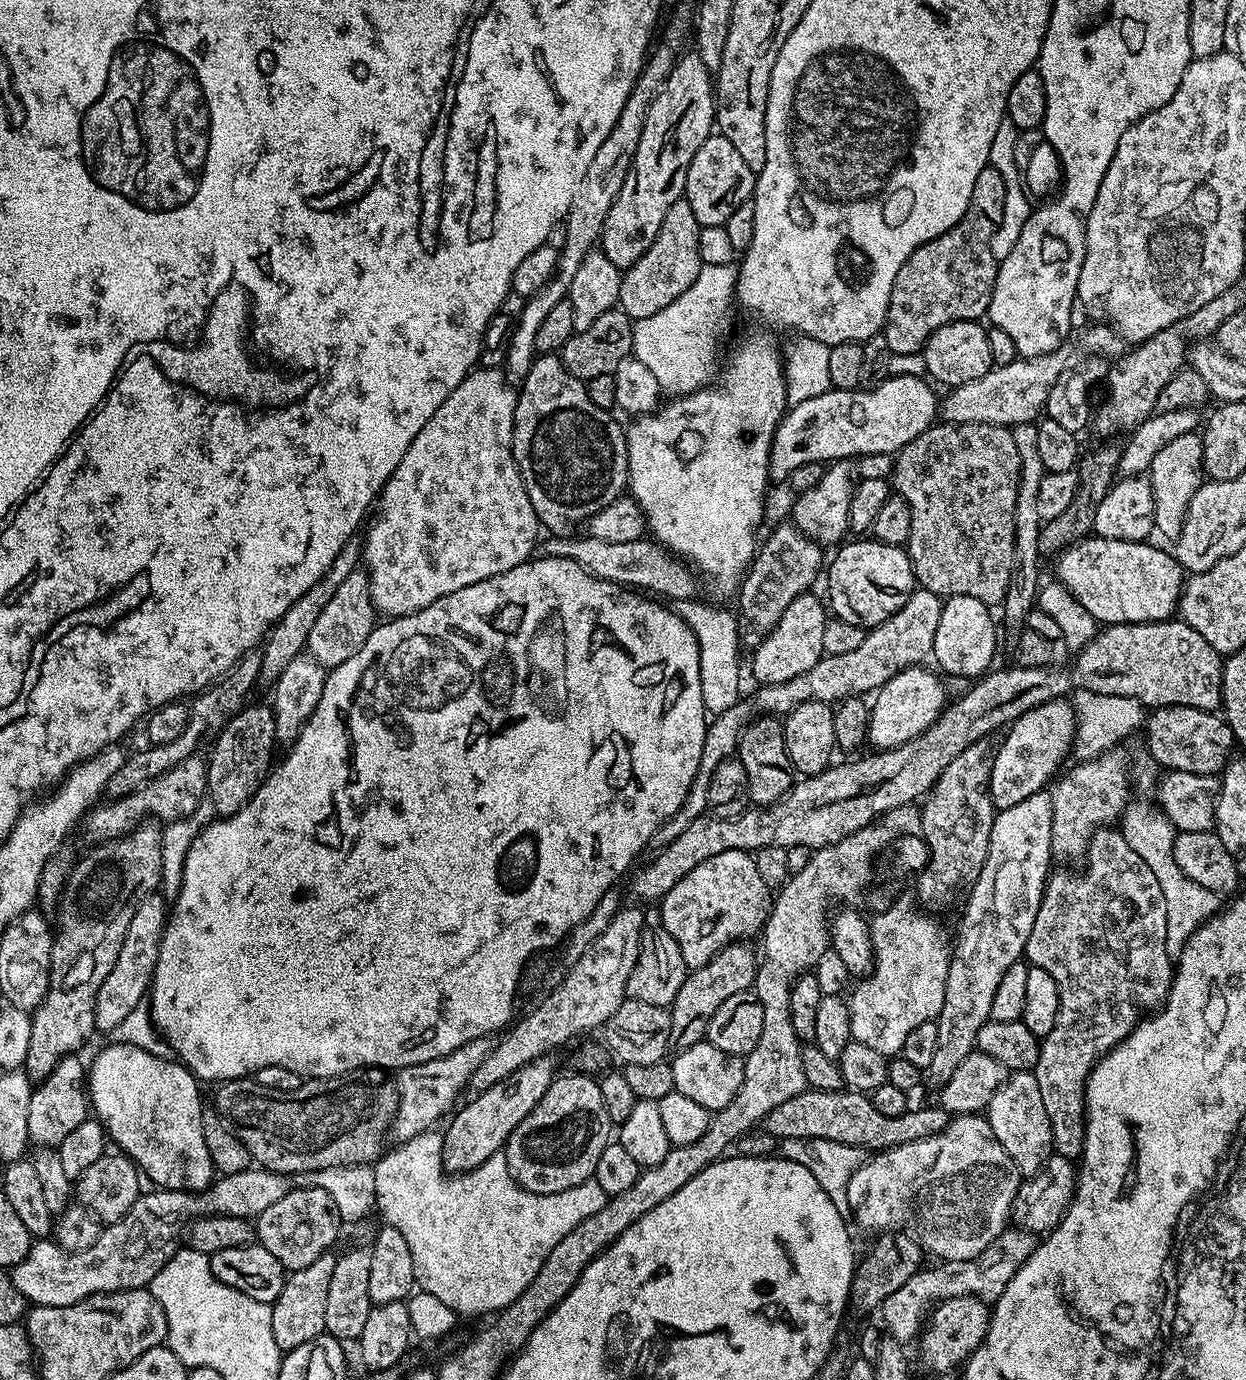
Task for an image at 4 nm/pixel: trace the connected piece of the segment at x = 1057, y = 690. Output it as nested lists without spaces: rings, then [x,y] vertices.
[[[1179,618],[1146,622],[1145,624],[1110,624],[1103,630],[1097,631],[1095,639],[1089,641],[1084,648],[1075,653],[1071,661],[1072,669],[1068,666],[1054,668],[1000,668],[989,671],[979,677],[976,684],[965,696],[949,703],[937,719],[925,732],[918,734],[905,744],[896,748],[885,748],[873,751],[873,756],[864,756],[861,760],[852,760],[849,764],[837,763],[830,766],[819,776],[804,776],[793,783],[783,800],[767,806],[752,806],[732,818],[722,818],[705,814],[690,822],[690,826],[664,848],[655,853],[653,860],[632,880],[632,892],[640,900],[659,902],[666,893],[694,866],[706,862],[706,858],[714,858],[714,854],[726,854],[726,850],[742,850],[754,854],[762,846],[806,846],[810,849],[824,848],[827,844],[842,842],[850,834],[862,830],[868,824],[874,824],[880,817],[898,806],[916,804],[938,782],[942,770],[970,746],[970,742],[978,742],[978,738],[999,733],[999,728],[1011,725],[1026,710],[1034,710],[1051,700],[1067,697],[1073,689],[1111,696],[1133,696],[1137,702],[1149,709],[1169,708],[1170,706],[1190,706],[1203,712],[1216,712],[1222,704],[1222,689],[1220,678],[1222,675],[1222,657],[1220,653],[1198,634],[1190,625]]]

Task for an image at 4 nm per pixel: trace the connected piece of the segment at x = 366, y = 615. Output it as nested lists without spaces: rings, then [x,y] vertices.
[[[364,570],[354,571],[342,582],[334,593],[334,598],[322,608],[308,638],[307,655],[313,656],[326,670],[338,667],[346,658],[350,658],[370,638],[373,628],[378,623],[378,613],[370,598],[368,573]]]

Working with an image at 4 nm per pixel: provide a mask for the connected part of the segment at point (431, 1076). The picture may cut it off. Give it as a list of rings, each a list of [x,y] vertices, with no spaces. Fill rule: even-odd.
[[[492,1036],[474,1038],[474,1042],[466,1042],[466,1046],[458,1046],[458,1050],[442,1058],[434,1058],[430,1062],[411,1064],[399,1069],[394,1077],[396,1113],[390,1129],[391,1139],[393,1136],[396,1144],[404,1144],[410,1138],[429,1131],[440,1119],[443,1121],[457,1107],[456,1099],[459,1098],[460,1091],[471,1085],[474,1070],[482,1066],[482,1061],[485,1060],[486,1054],[490,1054],[493,1043]]]

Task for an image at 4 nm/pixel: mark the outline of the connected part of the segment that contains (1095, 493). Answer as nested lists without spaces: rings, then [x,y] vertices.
[[[1100,442],[1097,448],[1092,448],[1083,453],[1080,457],[1078,471],[1080,474],[1080,485],[1074,496],[1074,502],[1066,506],[1063,514],[1058,514],[1058,518],[1047,521],[1040,529],[1038,538],[1038,550],[1042,554],[1059,554],[1065,548],[1069,548],[1077,540],[1082,540],[1093,535],[1092,527],[1094,526],[1094,510],[1096,504],[1102,502],[1102,498],[1108,489],[1112,487],[1118,476],[1120,467],[1121,445],[1116,442]]]

